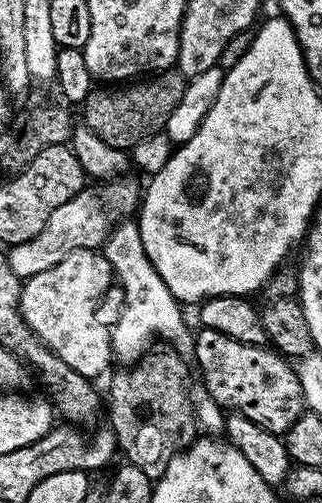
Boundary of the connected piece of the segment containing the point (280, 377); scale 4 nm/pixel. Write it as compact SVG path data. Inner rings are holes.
M201 329L198 332L192 340L191 352L197 358L197 367L201 370L200 386L205 387L211 398L226 412L247 417L247 421L255 421L255 425L267 429L272 435L284 436L306 410L303 389L299 385L294 364L268 346L235 341L215 329Z

